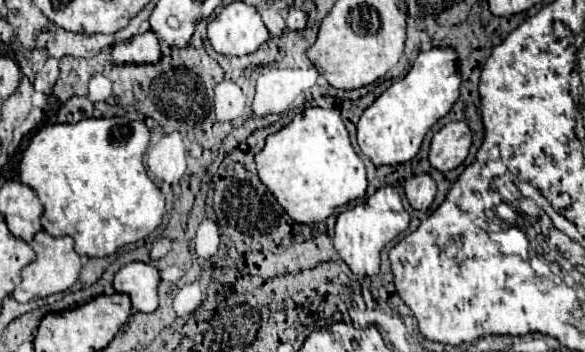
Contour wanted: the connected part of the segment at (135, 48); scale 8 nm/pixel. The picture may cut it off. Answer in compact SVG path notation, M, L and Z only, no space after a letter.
M147 30L145 34L137 34L129 40L123 40L111 48L111 56L115 64L157 62L161 58L157 34L153 30Z

